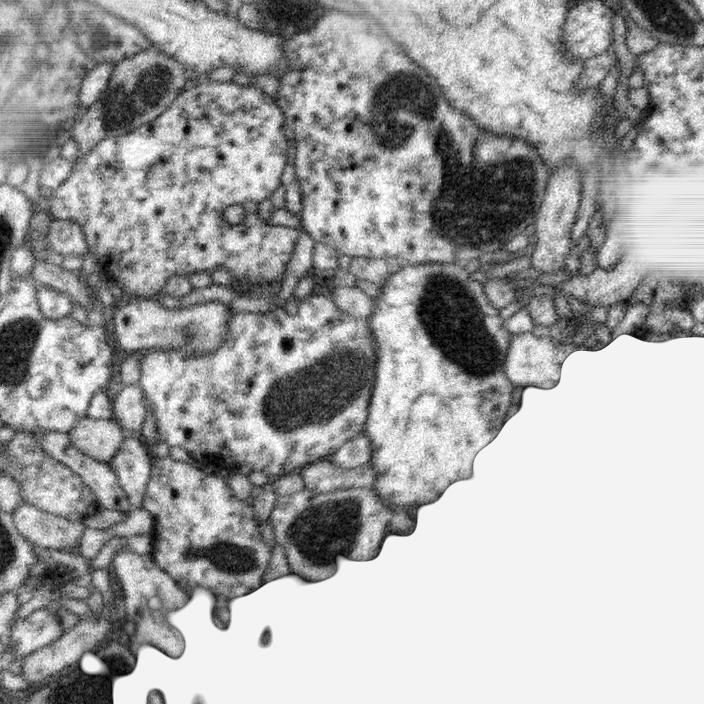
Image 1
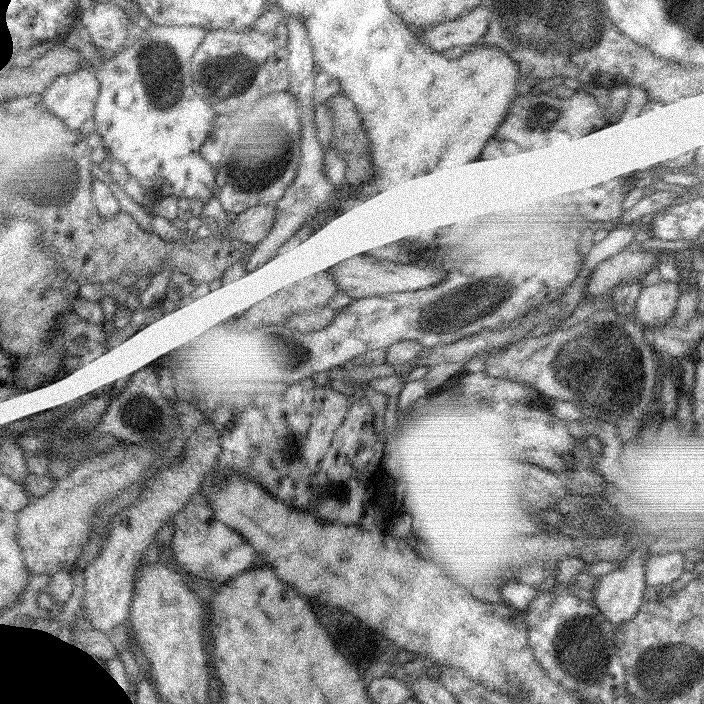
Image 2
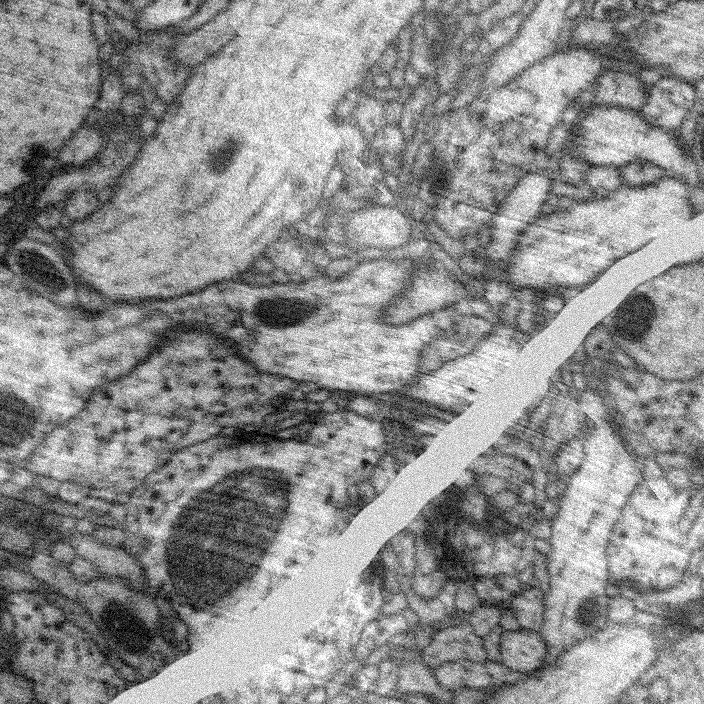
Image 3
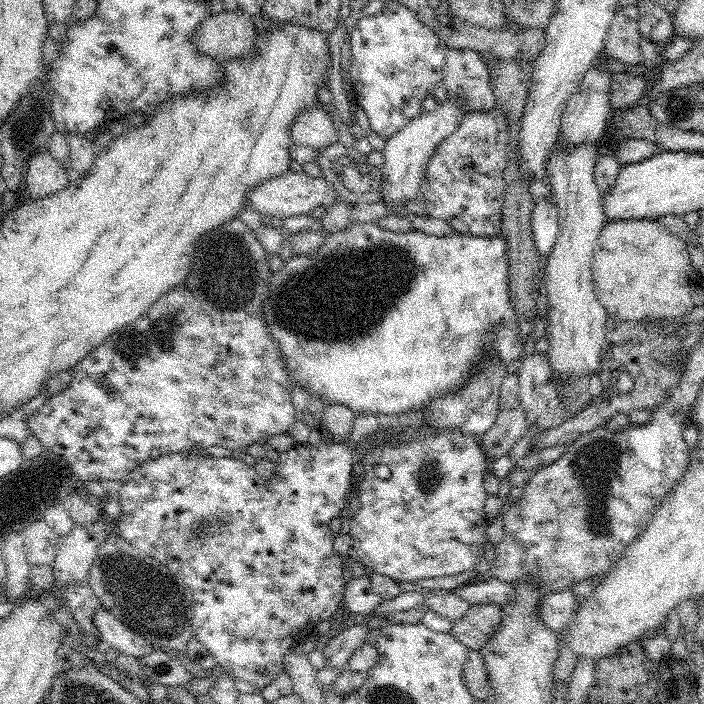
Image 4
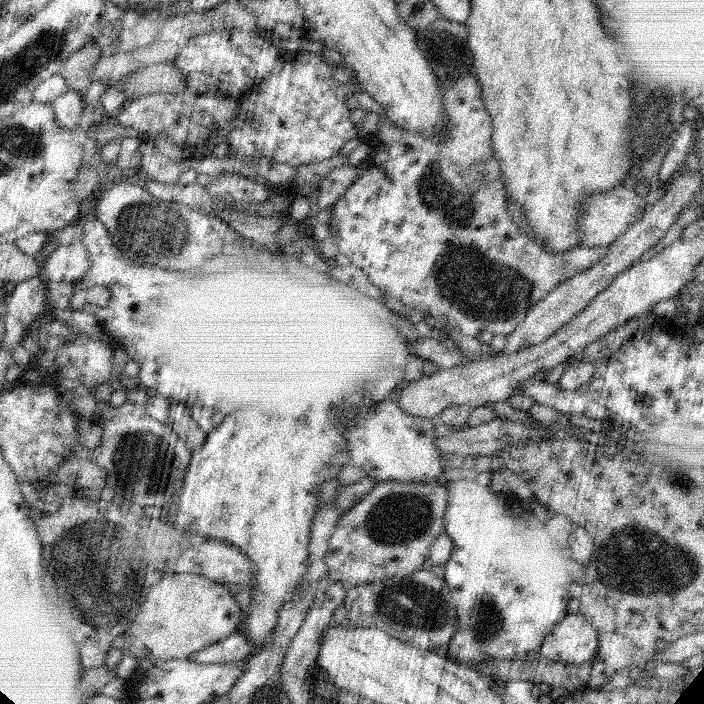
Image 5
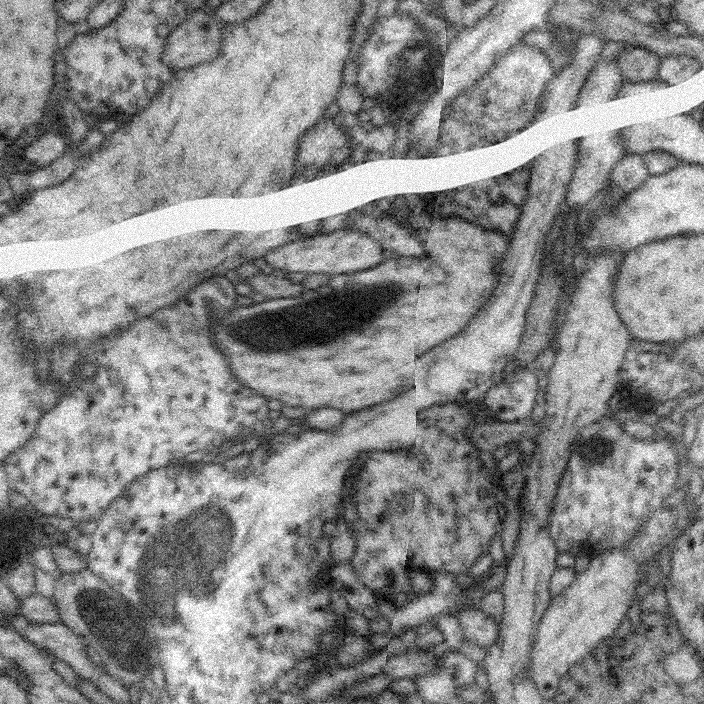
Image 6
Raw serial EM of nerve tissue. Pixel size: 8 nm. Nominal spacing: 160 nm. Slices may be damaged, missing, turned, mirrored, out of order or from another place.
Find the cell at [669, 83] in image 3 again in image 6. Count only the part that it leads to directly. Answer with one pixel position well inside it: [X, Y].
[677, 70]

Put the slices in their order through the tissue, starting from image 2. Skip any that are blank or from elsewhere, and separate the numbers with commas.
2, 5, 1, 4, 6, 3

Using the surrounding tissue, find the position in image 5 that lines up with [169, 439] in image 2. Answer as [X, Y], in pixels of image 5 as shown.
[585, 313]

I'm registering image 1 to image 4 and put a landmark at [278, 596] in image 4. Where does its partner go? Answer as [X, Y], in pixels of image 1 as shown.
[134, 225]

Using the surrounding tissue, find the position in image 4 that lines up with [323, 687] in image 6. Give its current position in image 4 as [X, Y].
[335, 639]

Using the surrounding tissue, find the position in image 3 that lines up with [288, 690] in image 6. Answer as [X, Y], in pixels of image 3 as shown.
[349, 690]

